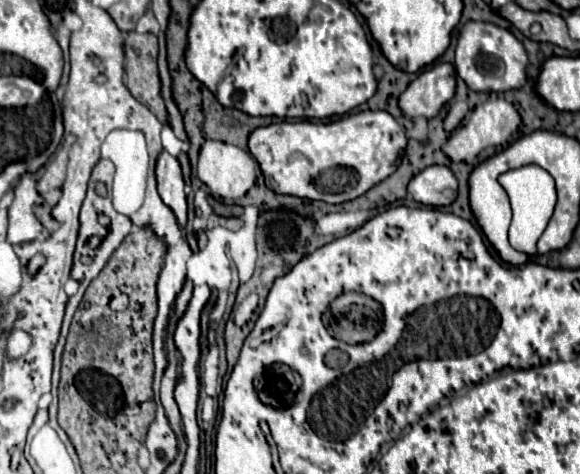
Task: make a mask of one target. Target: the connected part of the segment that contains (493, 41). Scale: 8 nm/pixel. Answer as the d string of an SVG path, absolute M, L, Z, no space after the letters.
M466 22L456 40L456 74L476 92L504 92L508 88L520 88L526 82L528 56L524 46L508 30L490 22Z

